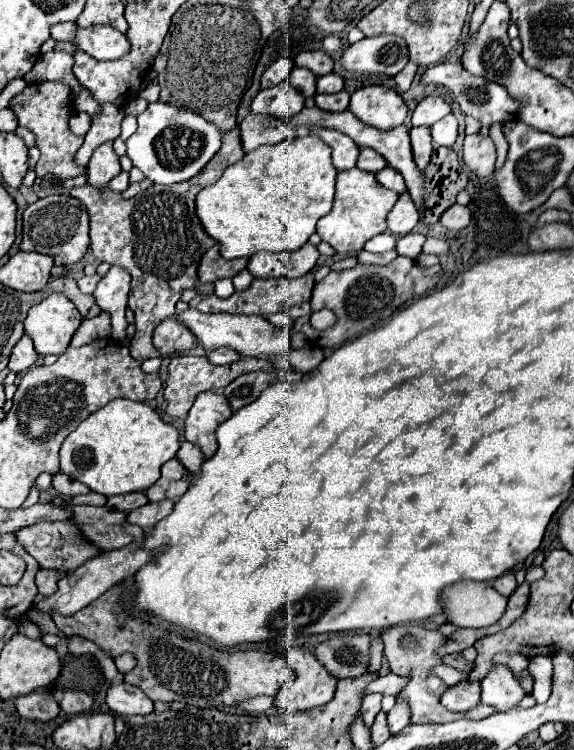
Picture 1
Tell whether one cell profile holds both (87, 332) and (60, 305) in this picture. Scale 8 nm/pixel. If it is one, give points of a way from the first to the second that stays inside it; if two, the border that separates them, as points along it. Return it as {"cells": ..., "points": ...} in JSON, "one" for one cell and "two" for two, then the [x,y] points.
{"cells":"two","points":[[69,347],[70,342],[73,340],[74,334],[78,331],[78,328],[80,327],[80,324],[82,323],[82,320],[84,318]]}

